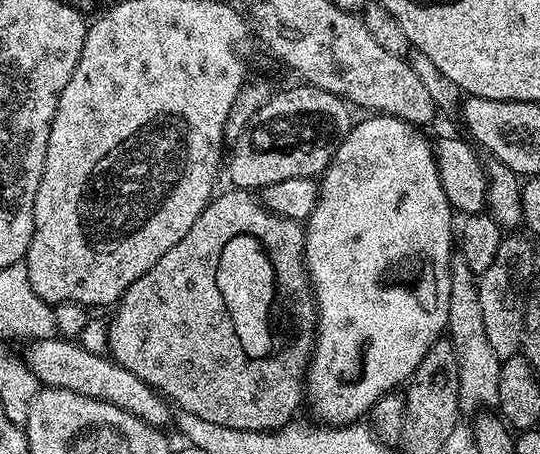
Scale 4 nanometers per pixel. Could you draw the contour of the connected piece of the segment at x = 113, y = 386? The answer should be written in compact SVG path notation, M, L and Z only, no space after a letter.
M64 337L34 339L26 346L29 348L23 352L23 360L41 385L71 389L71 393L83 393L85 397L95 397L99 401L119 405L119 409L139 417L152 427L165 429L168 428L168 423L170 426L170 404L158 392L147 386L139 377L135 377L135 373L123 369L121 364L112 358L104 354L96 355L79 344L80 342Z

